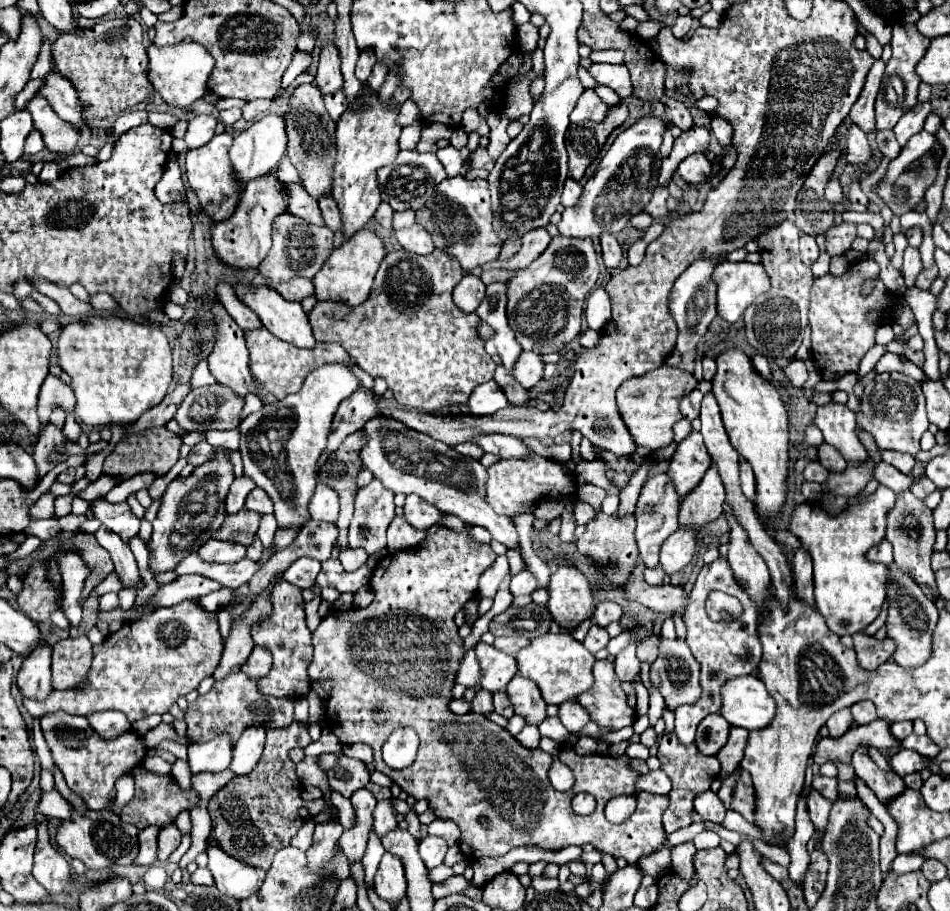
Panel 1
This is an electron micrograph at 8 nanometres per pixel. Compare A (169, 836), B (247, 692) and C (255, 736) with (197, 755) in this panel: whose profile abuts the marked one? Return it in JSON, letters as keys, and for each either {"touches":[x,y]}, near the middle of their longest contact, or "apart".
{"A":"apart","B":{"touches":[215,737]},"C":{"touches":[231,756]}}

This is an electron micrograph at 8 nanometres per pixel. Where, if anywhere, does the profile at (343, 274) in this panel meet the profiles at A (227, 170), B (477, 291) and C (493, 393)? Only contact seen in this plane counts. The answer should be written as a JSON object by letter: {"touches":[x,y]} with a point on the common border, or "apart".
{"A":"apart","B":"apart","C":"apart"}

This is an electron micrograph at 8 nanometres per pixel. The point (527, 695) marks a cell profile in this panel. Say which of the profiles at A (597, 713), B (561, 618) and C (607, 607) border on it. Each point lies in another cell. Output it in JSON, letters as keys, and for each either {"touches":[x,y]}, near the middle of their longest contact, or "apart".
{"A":"apart","B":"apart","C":"apart"}

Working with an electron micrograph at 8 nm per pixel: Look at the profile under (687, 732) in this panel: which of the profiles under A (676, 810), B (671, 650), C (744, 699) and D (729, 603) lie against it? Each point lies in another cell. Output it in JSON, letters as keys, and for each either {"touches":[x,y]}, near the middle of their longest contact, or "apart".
{"A":{"touches":[680,741]},"B":{"touches":[699,678]},"C":{"touches":[725,684]},"D":{"touches":[726,593]}}

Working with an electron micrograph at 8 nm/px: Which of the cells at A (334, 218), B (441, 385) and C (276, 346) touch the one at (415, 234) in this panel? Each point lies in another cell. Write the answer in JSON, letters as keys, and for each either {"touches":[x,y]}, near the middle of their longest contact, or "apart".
{"A":"apart","B":{"touches":[417,253]},"C":"apart"}

